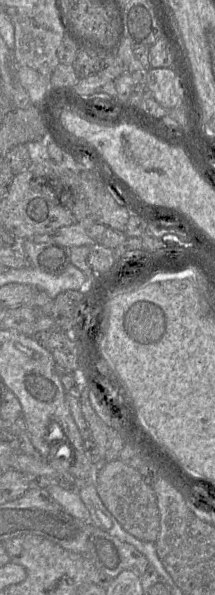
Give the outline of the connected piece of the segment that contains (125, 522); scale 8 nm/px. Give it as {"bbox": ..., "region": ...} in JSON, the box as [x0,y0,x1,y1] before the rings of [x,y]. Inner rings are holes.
{"bbox":[94,459,160,541],"region":[[[120,459],[104,462],[97,468],[94,483],[103,504],[124,530],[142,541],[156,541],[160,531],[157,499],[152,486],[145,482],[139,470]]]}

